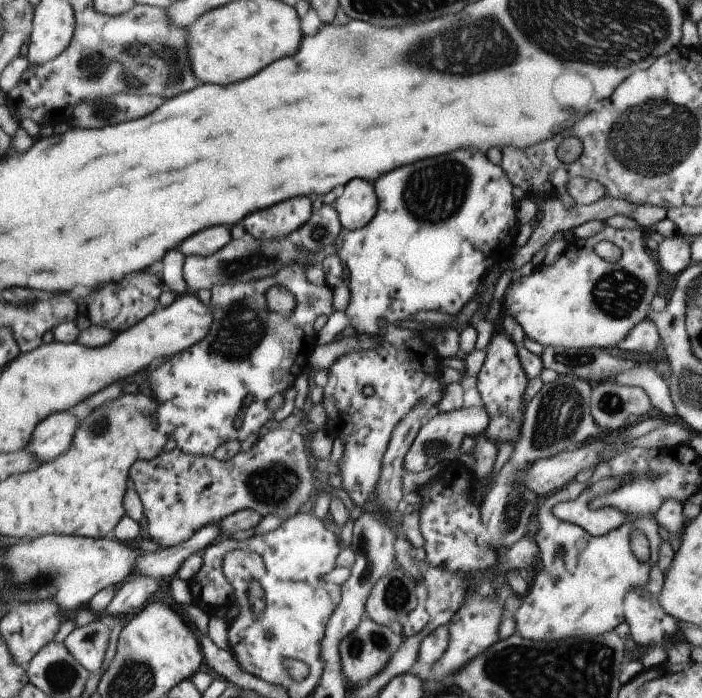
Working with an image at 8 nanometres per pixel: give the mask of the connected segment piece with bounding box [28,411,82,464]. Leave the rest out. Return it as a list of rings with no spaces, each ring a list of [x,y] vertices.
[[[62,411],[49,416],[49,418],[37,428],[37,434],[33,436],[33,442],[28,448],[32,449],[41,458],[43,464],[55,461],[60,454],[64,454],[72,448],[81,422],[80,418],[78,418],[74,412],[70,411]]]

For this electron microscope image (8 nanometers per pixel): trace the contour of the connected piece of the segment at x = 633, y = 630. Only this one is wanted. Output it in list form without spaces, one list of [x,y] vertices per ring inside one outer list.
[[[644,587],[631,589],[626,605],[626,621],[630,623],[630,637],[636,644],[646,646],[662,640],[664,627],[662,618],[666,612],[659,605],[656,596],[651,595]]]

